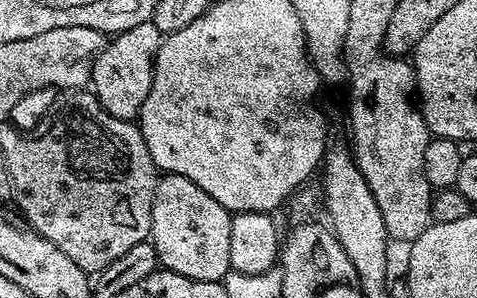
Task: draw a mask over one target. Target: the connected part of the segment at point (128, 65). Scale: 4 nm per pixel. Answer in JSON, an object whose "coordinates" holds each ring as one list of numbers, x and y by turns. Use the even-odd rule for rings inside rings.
{"coordinates":[[153,21,132,25,132,29,119,31,113,36,102,51,94,57,88,83,102,108,112,113,112,117,137,120,138,115,142,112,144,101,148,101,148,93,152,89,154,58,163,38,162,31,156,29]]}

